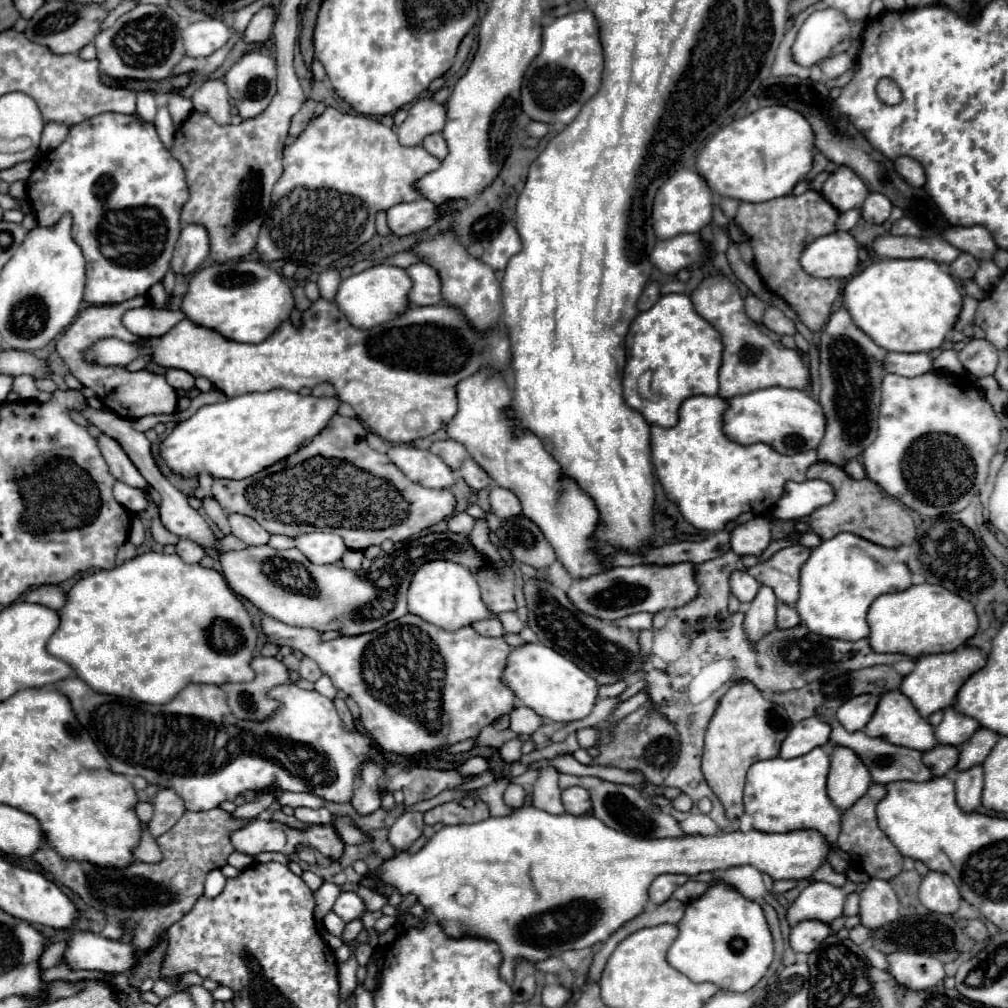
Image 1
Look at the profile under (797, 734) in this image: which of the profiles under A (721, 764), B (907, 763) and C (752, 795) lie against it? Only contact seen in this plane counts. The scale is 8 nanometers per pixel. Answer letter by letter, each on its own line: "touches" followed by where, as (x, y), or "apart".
A: touches (783, 739)
B: touches (830, 732)
C: touches (801, 754)

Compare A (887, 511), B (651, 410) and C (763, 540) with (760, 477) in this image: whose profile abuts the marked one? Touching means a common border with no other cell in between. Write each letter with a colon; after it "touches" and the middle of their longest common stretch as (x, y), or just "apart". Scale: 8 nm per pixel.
A: touches (808, 468)
B: touches (678, 410)
C: touches (760, 515)

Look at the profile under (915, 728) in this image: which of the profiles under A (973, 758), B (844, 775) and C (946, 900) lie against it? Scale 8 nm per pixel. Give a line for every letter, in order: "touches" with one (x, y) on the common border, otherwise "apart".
A: apart
B: apart
C: apart

